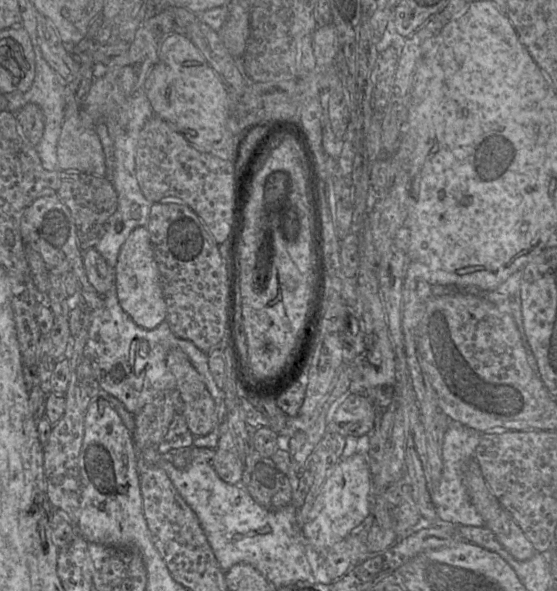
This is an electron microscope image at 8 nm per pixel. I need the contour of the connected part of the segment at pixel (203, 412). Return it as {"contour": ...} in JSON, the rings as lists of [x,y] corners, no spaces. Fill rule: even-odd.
{"contour":[[[180,348],[169,350],[166,366],[176,380],[183,416],[195,436],[209,434],[223,419],[223,403],[217,405],[202,377]]]}

